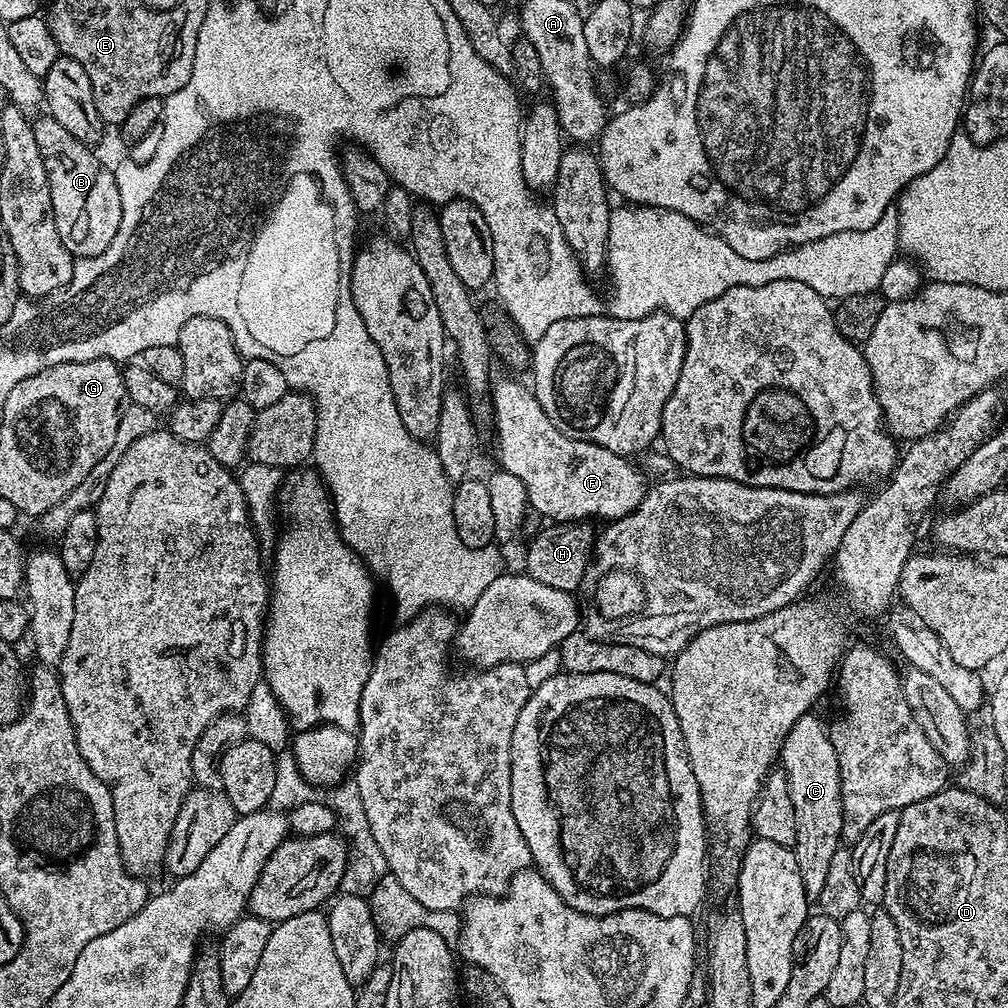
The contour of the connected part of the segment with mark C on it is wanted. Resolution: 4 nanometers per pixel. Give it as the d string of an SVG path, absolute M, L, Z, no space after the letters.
M811 712L794 724L783 742L778 757L781 769L790 782L790 798L798 823L798 838L793 852L798 858L802 882L810 898L819 897L826 882L827 869L834 854L841 847L844 829L844 811L841 808L841 778L837 752L830 742L827 727Z

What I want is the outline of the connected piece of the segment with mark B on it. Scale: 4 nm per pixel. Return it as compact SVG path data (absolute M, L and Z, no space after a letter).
M41 115L33 123L32 129L34 138L38 138L38 150L42 150L42 162L46 166L50 182L50 202L54 210L54 222L58 226L58 238L62 238L62 246L70 250L73 258L102 254L102 250L106 250L106 246L114 242L114 234L118 234L118 222L122 222L122 198L118 194L115 171L111 167L107 168L92 153L95 151L89 145L78 142L59 122L54 122L52 116Z

